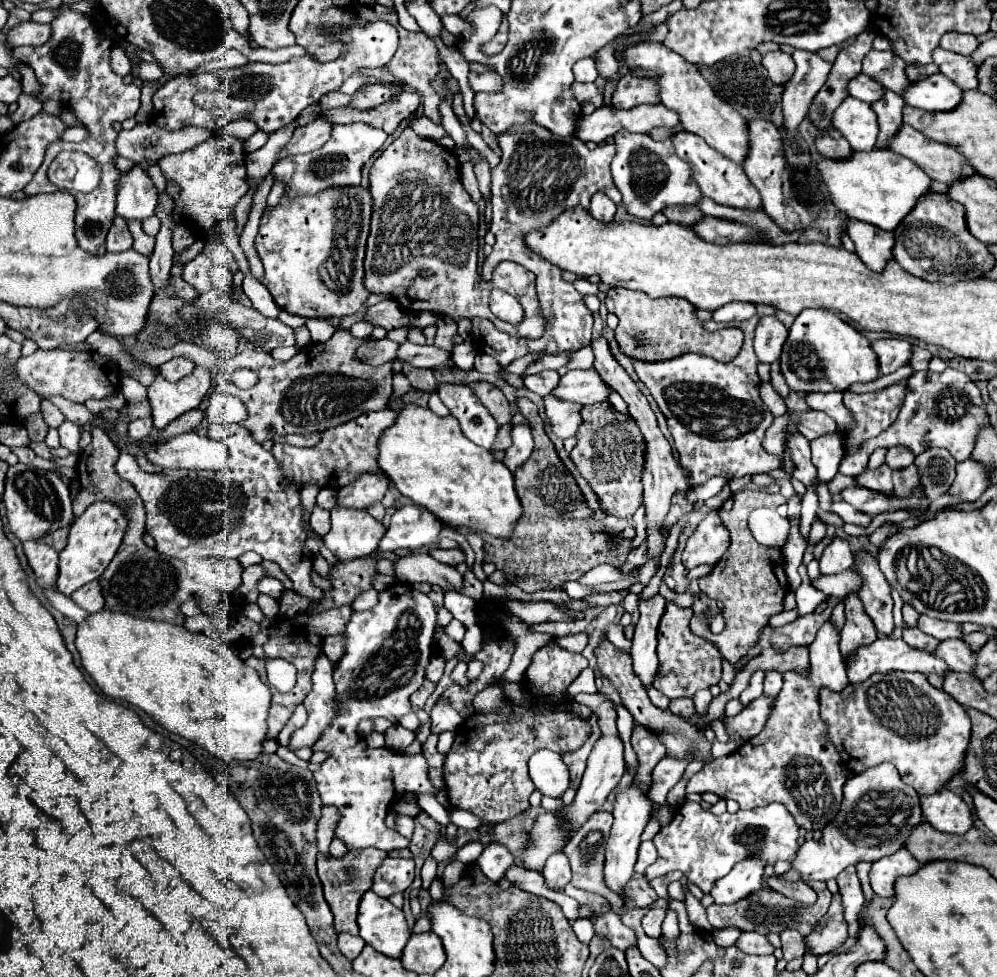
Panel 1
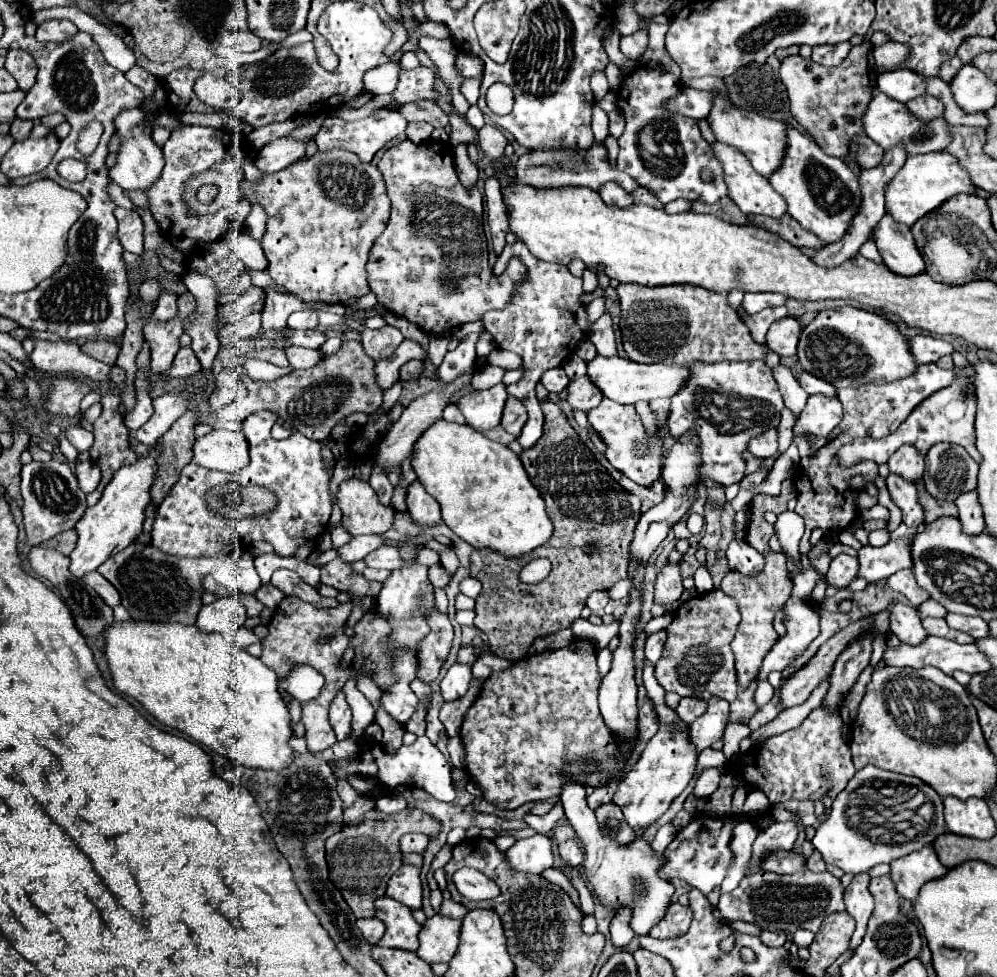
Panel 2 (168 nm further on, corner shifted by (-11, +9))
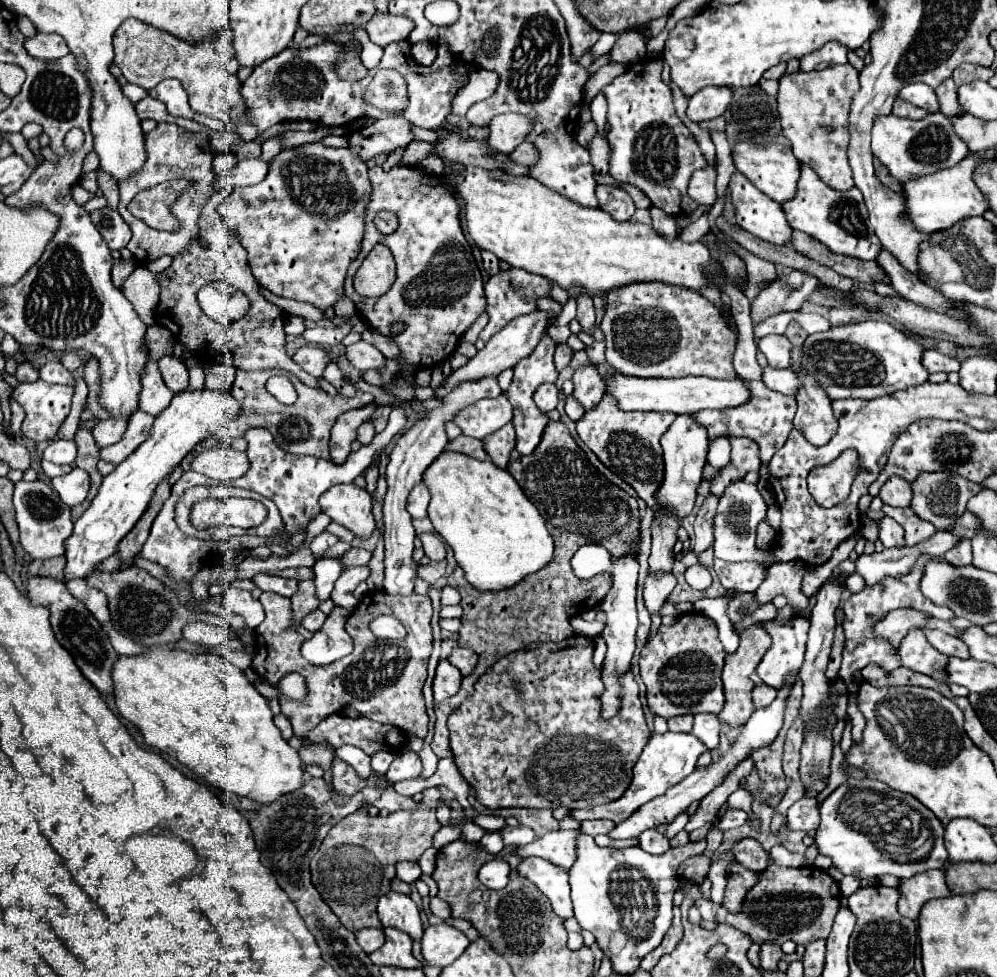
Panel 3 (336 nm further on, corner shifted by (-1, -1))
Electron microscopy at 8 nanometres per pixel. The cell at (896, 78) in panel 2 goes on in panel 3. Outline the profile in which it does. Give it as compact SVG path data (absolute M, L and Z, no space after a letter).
M909 84L899 92L899 98L927 110L927 112L937 112L939 110L939 102L935 96L935 90L929 88L927 84Z

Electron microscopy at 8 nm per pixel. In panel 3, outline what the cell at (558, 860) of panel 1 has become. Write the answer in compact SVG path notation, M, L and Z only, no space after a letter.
M557 830L551 834L545 834L541 838L537 838L535 842L527 844L525 848L519 848L519 856L539 856L549 860L551 864L563 866L563 868L571 868L575 862L575 846L577 846L577 838L579 838L579 830Z

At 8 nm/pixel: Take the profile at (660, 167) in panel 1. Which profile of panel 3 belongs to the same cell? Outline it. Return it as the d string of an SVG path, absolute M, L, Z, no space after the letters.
M651 56L637 64L629 64L627 70L613 78L601 94L607 100L607 124L611 152L611 176L617 182L637 186L653 206L665 214L679 216L691 212L697 204L687 196L689 178L695 170L705 168L707 160L689 128L679 120L673 106L671 90L661 80L663 58Z

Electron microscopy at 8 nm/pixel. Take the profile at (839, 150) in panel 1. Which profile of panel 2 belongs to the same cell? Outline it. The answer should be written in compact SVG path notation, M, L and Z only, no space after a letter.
M855 136L855 148L857 148L859 168L873 168L881 162L883 148L873 140L869 140L867 136Z

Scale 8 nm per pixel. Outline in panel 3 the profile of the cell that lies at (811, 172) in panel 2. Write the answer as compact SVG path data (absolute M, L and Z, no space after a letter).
M801 166L797 196L785 202L783 210L789 224L795 230L819 238L819 242L823 242L835 254L843 254L859 260L875 260L881 252L879 238L875 238L875 232L871 230L869 214L861 192L857 188L851 188L847 192L833 190L809 166Z

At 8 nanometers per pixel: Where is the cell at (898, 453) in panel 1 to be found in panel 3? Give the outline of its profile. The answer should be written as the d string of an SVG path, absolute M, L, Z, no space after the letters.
M893 476L883 484L879 498L883 504L889 504L893 508L905 508L911 504L911 484L899 476Z

